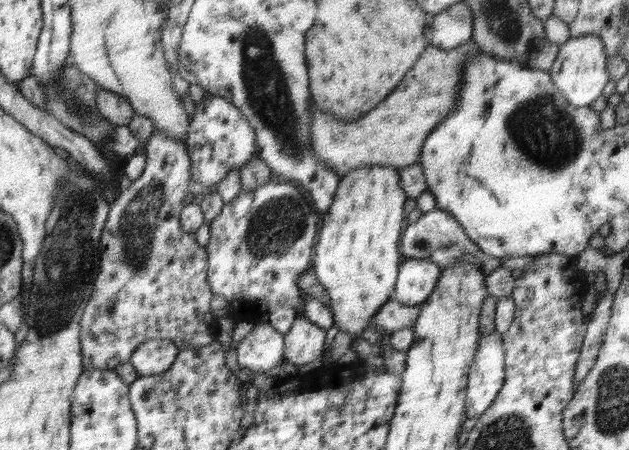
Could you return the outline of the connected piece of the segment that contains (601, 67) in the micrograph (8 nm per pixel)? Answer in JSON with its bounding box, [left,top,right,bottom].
[548,36,610,107]

